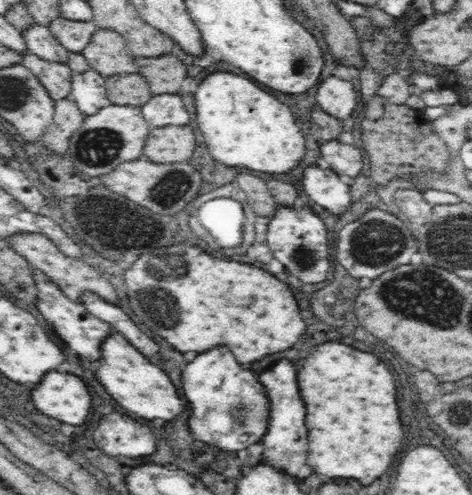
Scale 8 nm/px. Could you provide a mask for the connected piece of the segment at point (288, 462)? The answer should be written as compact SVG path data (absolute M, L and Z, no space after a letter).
M280 360L268 372L260 374L260 382L268 390L268 398L272 402L270 410L270 426L264 436L264 450L261 462L276 468L284 468L288 474L296 478L306 478L312 474L312 468L306 462L308 456L308 428L306 428L306 406L300 398L298 388L298 372L290 360Z

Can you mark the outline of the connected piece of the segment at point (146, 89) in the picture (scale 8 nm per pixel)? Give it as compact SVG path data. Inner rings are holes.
M139 72L106 77L105 87L112 104L142 106L153 95L146 79Z

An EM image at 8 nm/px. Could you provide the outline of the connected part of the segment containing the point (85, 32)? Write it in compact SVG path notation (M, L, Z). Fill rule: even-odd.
M58 16L48 27L61 46L69 52L80 53L88 46L98 26L93 21L77 21Z

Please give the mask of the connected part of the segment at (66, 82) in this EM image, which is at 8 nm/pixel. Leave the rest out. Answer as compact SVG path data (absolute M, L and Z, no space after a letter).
M28 50L22 58L21 64L36 75L52 99L57 101L70 97L71 68L66 63L44 60Z

